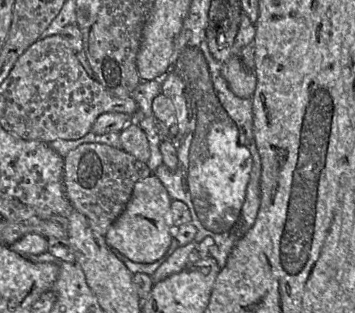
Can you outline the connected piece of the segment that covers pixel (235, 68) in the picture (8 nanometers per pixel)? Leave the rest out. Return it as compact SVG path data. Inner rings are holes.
M238 56L223 63L221 75L236 96L251 100L256 89L257 77L252 70L244 66Z

